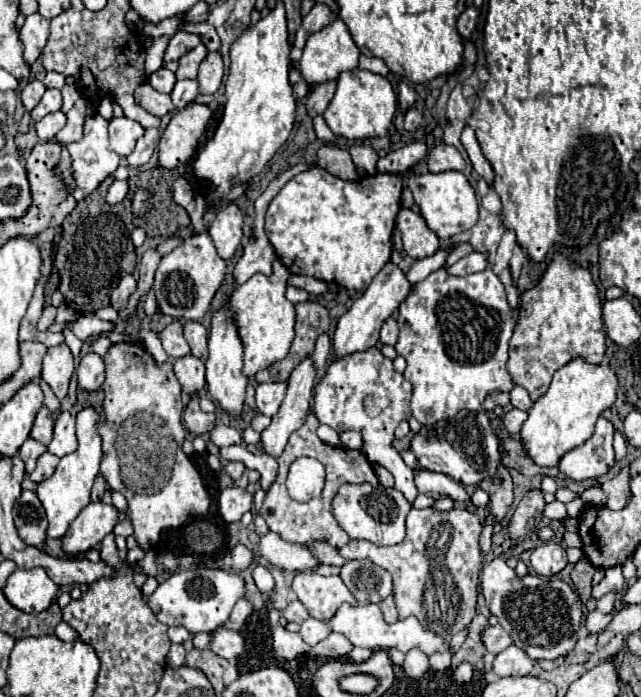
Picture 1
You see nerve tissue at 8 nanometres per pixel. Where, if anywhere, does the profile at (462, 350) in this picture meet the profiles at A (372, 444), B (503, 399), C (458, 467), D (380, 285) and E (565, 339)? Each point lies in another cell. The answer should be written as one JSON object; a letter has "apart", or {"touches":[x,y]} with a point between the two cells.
{"A":{"touches":[411,392]},"B":{"touches":[492,392]},"C":{"touches":[452,416]},"D":{"touches":[405,297]},"E":{"touches":[508,352]}}

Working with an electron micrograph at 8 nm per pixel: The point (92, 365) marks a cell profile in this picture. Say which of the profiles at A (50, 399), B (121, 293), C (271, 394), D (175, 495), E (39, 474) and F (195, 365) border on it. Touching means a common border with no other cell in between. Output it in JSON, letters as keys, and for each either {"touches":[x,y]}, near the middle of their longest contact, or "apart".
{"A":"apart","B":"apart","C":"apart","D":{"touches":[104,371]},"E":"apart","F":"apart"}

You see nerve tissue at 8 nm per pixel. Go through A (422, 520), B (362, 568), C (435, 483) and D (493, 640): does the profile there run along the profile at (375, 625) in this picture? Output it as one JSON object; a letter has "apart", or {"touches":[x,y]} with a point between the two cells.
{"A":{"touches":[423,625]},"B":{"touches":[367,603]},"C":"apart","D":"apart"}

